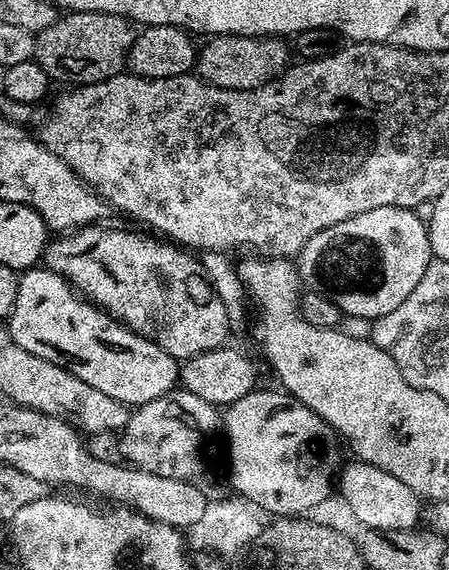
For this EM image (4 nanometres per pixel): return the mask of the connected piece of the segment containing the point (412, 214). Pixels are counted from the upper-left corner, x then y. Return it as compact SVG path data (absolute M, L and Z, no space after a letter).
M376 207L376 211L364 211L364 215L344 219L344 223L336 223L336 227L328 227L312 235L296 258L301 284L306 285L309 292L330 297L344 315L377 319L388 315L388 311L396 311L396 307L400 307L400 303L412 295L432 259L428 225L418 215L413 209Z

